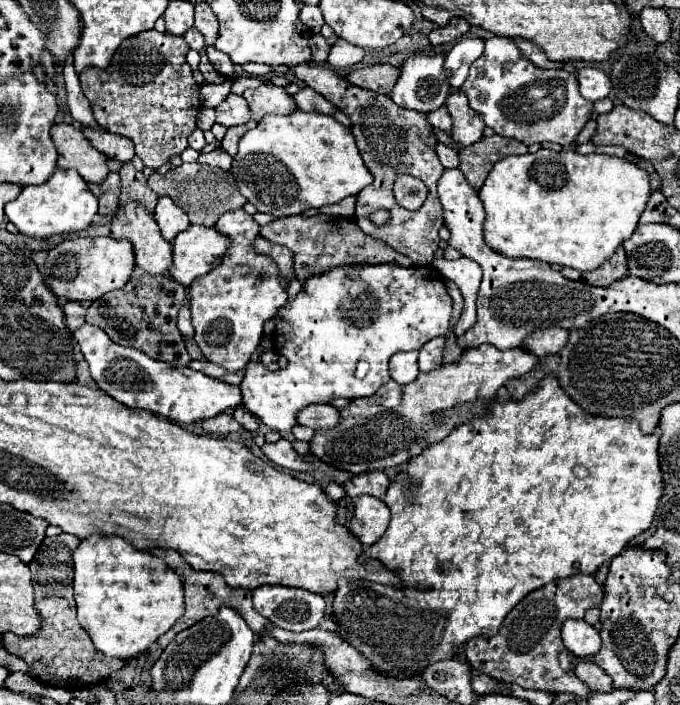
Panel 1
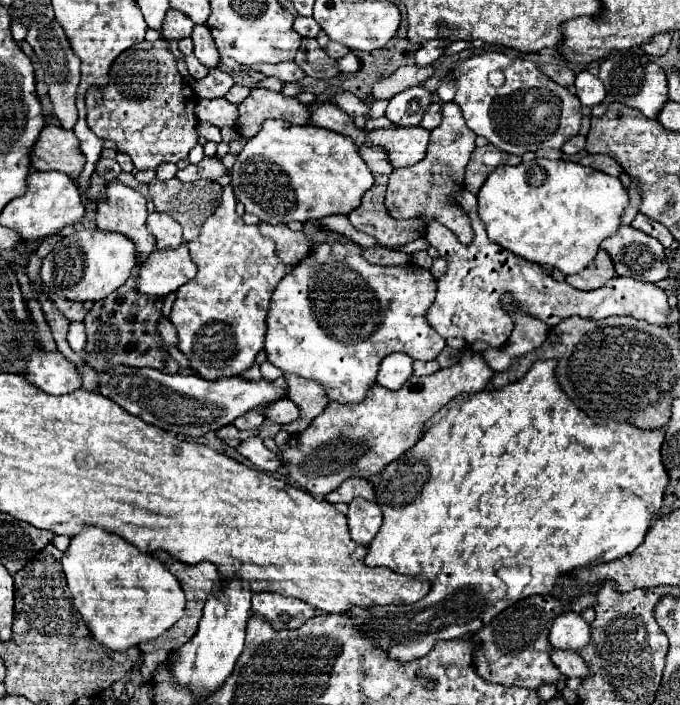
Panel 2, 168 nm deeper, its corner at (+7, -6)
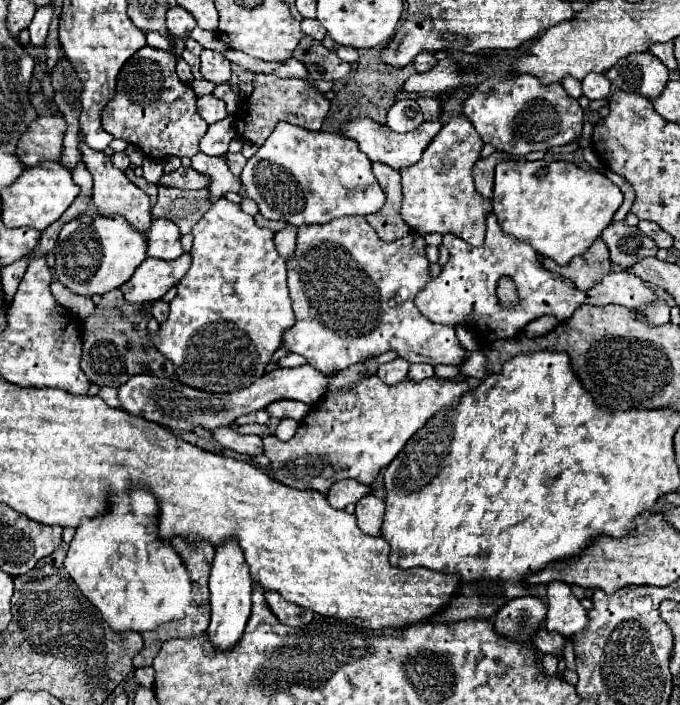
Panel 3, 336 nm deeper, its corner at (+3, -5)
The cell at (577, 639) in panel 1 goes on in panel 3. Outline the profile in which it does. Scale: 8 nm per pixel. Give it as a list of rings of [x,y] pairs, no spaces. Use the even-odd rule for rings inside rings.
[[[550,581],[546,595],[548,595],[548,615],[546,615],[548,631],[558,631],[564,637],[566,635],[572,637],[578,631],[586,629],[588,625],[586,609],[580,605],[568,583]]]

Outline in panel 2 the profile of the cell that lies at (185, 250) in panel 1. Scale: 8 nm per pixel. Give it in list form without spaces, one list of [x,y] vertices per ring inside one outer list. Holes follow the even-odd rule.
[[[188,244],[170,250],[154,250],[150,260],[140,266],[138,290],[152,296],[168,296],[196,276],[198,268],[190,258]]]

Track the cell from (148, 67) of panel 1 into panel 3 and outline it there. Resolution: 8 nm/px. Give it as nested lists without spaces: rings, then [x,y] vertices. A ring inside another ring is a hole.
[[[146,45],[122,67],[116,95],[102,111],[102,127],[114,139],[136,145],[146,157],[164,161],[166,157],[194,157],[208,123],[196,111],[196,93],[176,75],[176,57]]]

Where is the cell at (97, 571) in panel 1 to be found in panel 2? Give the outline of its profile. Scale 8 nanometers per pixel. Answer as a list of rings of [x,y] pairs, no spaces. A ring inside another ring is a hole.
[[[88,526],[78,536],[74,536],[70,540],[68,550],[62,556],[62,568],[76,610],[80,612],[88,630],[94,634],[94,640],[106,646],[108,650],[122,652],[128,650],[130,646],[154,640],[168,628],[172,628],[182,616],[186,602],[184,592],[178,580],[160,564],[160,560],[156,560],[150,554],[142,554],[136,546],[132,546],[124,538],[104,532],[102,528]]]

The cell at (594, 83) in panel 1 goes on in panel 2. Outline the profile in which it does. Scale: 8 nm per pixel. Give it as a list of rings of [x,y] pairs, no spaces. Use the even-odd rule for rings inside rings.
[[[586,70],[576,76],[574,86],[576,86],[576,96],[582,102],[582,106],[596,106],[606,96],[606,90],[604,90],[602,80],[598,76],[586,72]]]

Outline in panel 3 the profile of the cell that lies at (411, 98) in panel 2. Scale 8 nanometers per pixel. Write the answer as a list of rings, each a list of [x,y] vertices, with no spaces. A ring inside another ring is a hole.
[[[402,99],[392,105],[388,111],[388,127],[396,133],[408,133],[414,131],[424,121],[422,111],[414,99]]]

